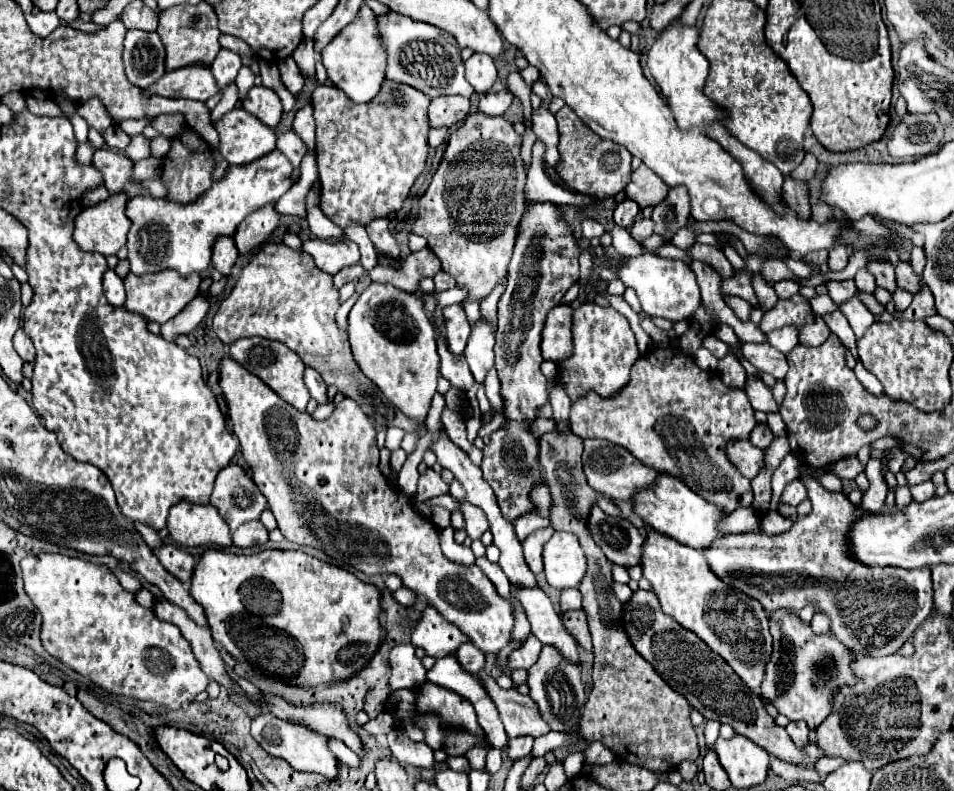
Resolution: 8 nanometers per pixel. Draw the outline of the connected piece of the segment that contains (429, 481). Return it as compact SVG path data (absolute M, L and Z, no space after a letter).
M429 467L423 475L419 475L417 493L419 493L419 501L417 501L417 503L425 503L427 499L445 493L445 481L441 479L439 473L435 473L435 471Z

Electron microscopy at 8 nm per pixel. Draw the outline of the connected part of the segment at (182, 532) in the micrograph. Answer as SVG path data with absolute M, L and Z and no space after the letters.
M181 501L169 509L167 517L169 535L177 545L199 547L215 545L229 547L231 531L225 521L221 521L213 505L195 505Z

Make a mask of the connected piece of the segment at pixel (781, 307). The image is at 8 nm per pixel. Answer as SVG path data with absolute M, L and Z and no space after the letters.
M793 295L789 299L779 299L779 303L763 315L761 331L769 333L783 325L797 325L799 329L799 343L807 347L817 347L827 339L827 325L825 321L811 311L811 305L801 295Z

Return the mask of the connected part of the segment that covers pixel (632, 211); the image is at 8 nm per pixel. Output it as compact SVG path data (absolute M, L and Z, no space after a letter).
M623 199L621 203L617 203L615 207L615 213L613 213L613 221L621 227L627 227L635 221L635 217L639 215L641 207L635 203L635 201L629 201L629 199Z

